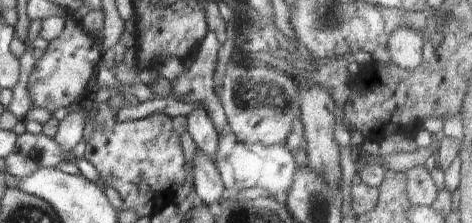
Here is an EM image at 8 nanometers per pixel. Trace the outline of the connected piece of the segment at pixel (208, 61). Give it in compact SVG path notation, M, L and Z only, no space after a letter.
M209 31L199 42L199 48L197 48L196 58L192 62L191 66L185 69L177 78L172 81L172 94L175 94L177 100L193 100L193 88L199 88L201 90L201 100L203 100L203 106L219 106L219 97L215 94L213 83L213 74L217 66L217 51L220 48L218 38L214 32Z

